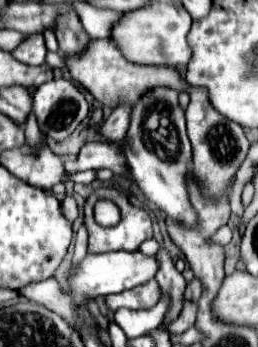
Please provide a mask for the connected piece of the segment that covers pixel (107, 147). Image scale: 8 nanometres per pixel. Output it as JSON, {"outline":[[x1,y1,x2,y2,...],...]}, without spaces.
{"outline":[[88,142,82,146,74,162,64,162,64,170,68,174,98,170,98,168,108,168,114,174,128,174,122,146,116,146,110,142]]}

